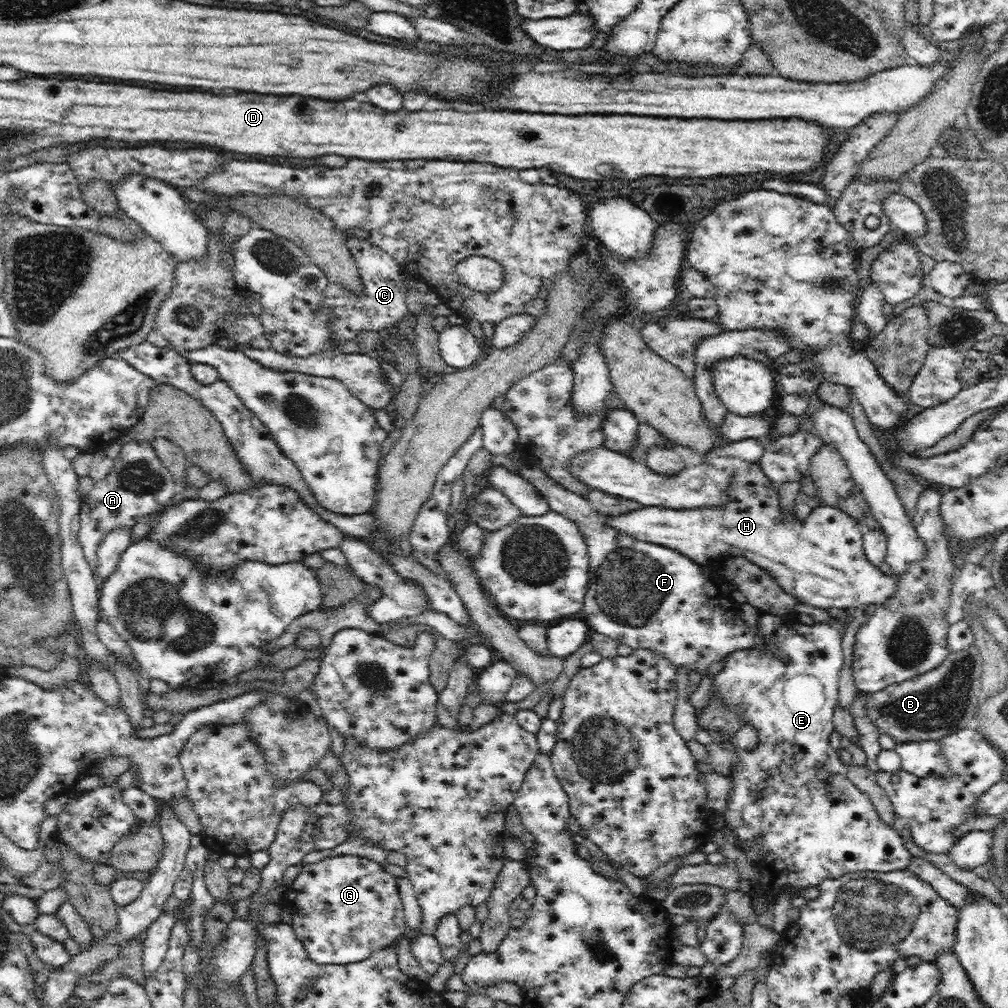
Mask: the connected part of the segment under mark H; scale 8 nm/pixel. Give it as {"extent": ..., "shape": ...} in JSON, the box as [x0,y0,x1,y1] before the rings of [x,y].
{"extent":[606,462,898,609],"shape":[[[750,462],[750,465],[738,469],[730,478],[730,486],[726,490],[728,500],[724,500],[718,506],[687,510],[644,507],[624,516],[607,517],[606,523],[626,536],[674,549],[702,565],[706,560],[716,557],[734,555],[744,557],[760,568],[766,569],[778,581],[778,585],[786,593],[794,595],[798,602],[811,604],[816,608],[848,609],[868,604],[875,604],[878,607],[892,596],[898,576],[886,575],[879,566],[870,563],[864,553],[865,528],[846,512],[830,505],[820,504],[812,509],[804,522],[796,519],[796,513],[787,516],[784,522],[783,513],[780,511],[780,497],[774,489],[774,483],[764,474],[758,462]]]}

